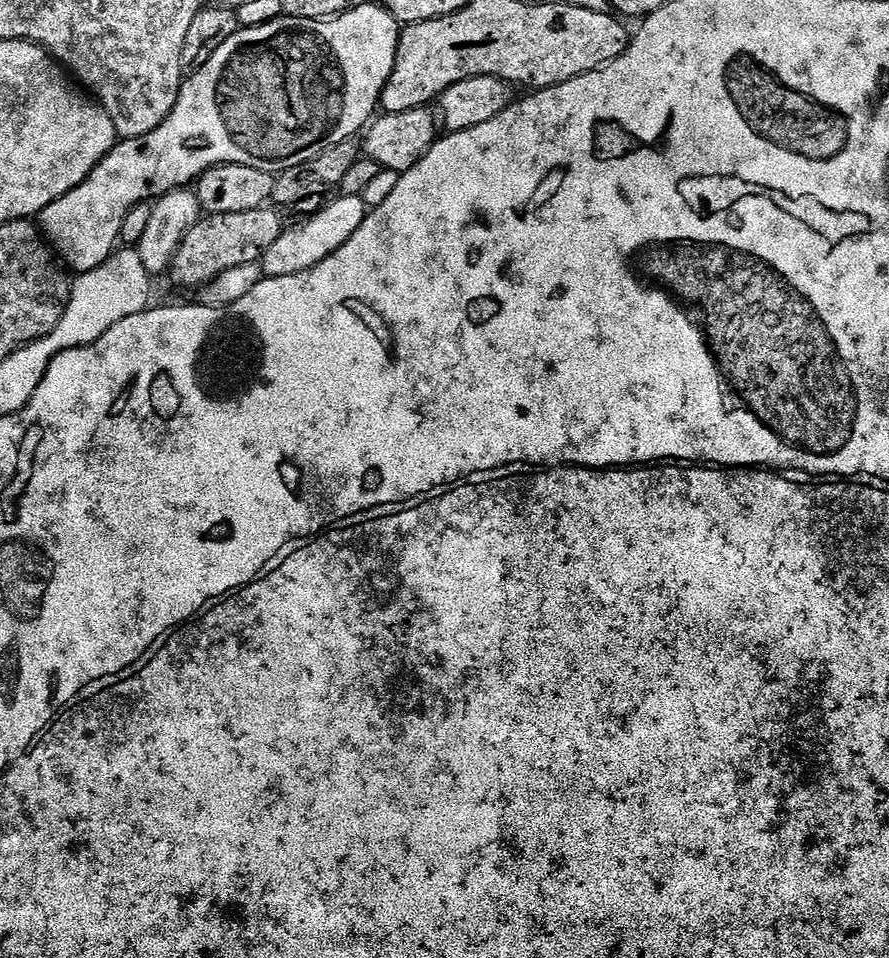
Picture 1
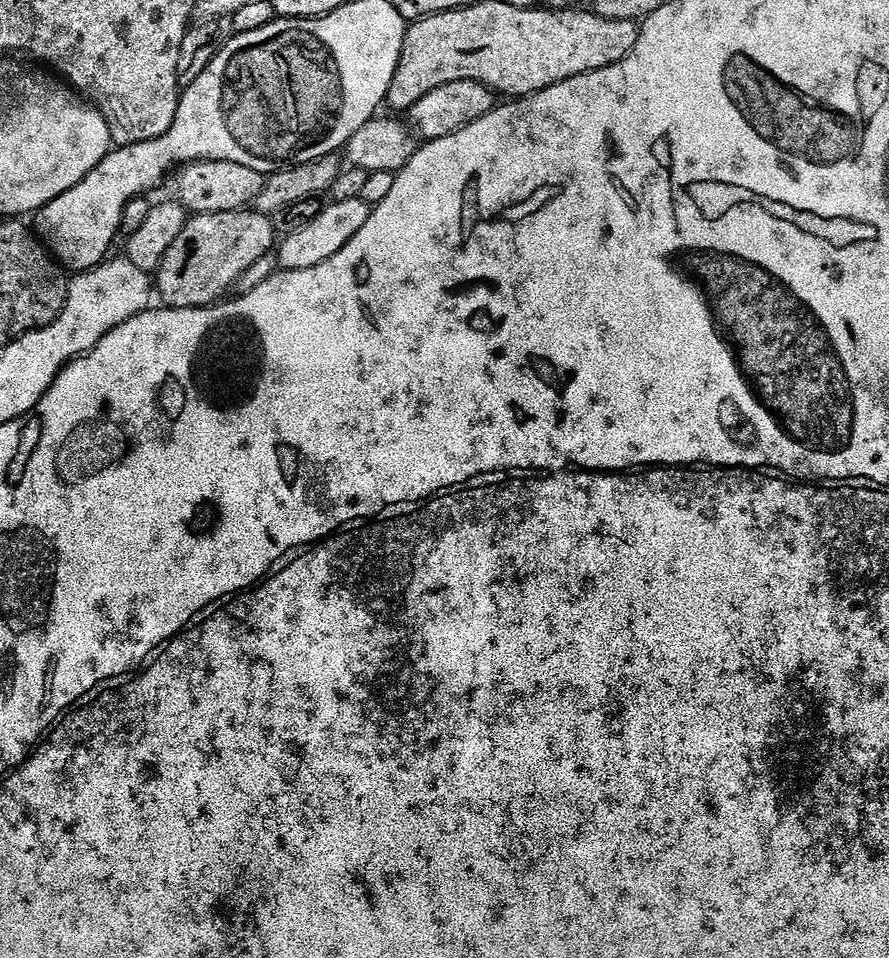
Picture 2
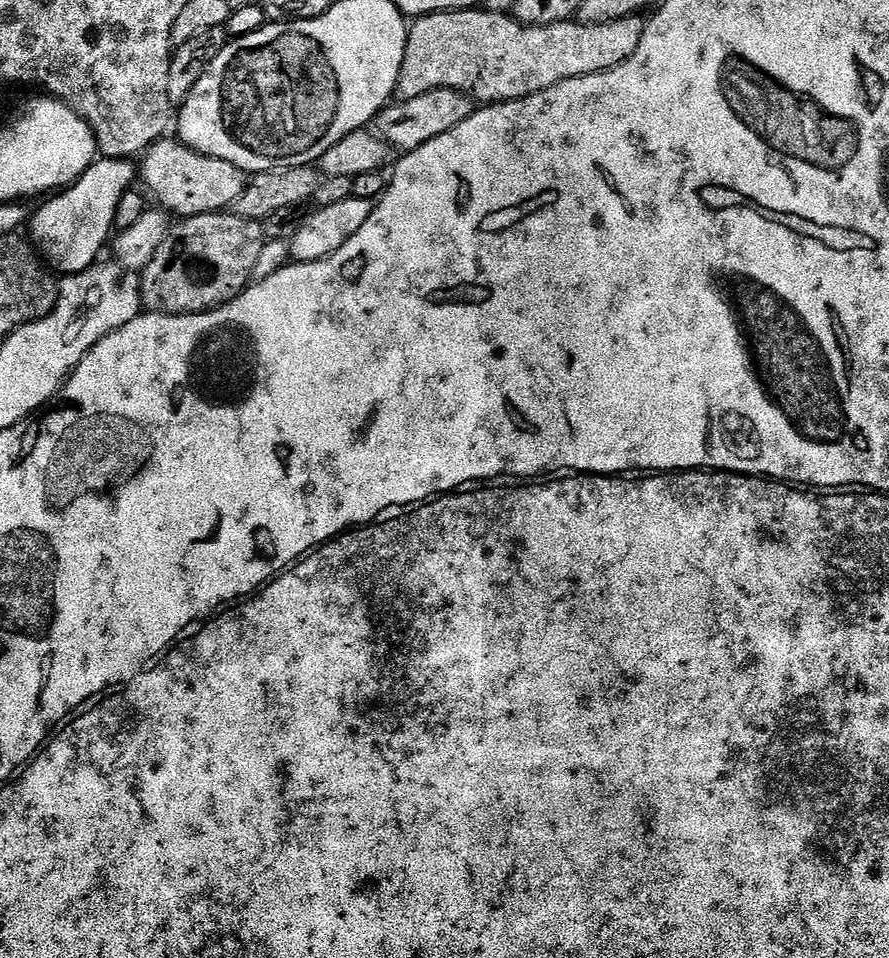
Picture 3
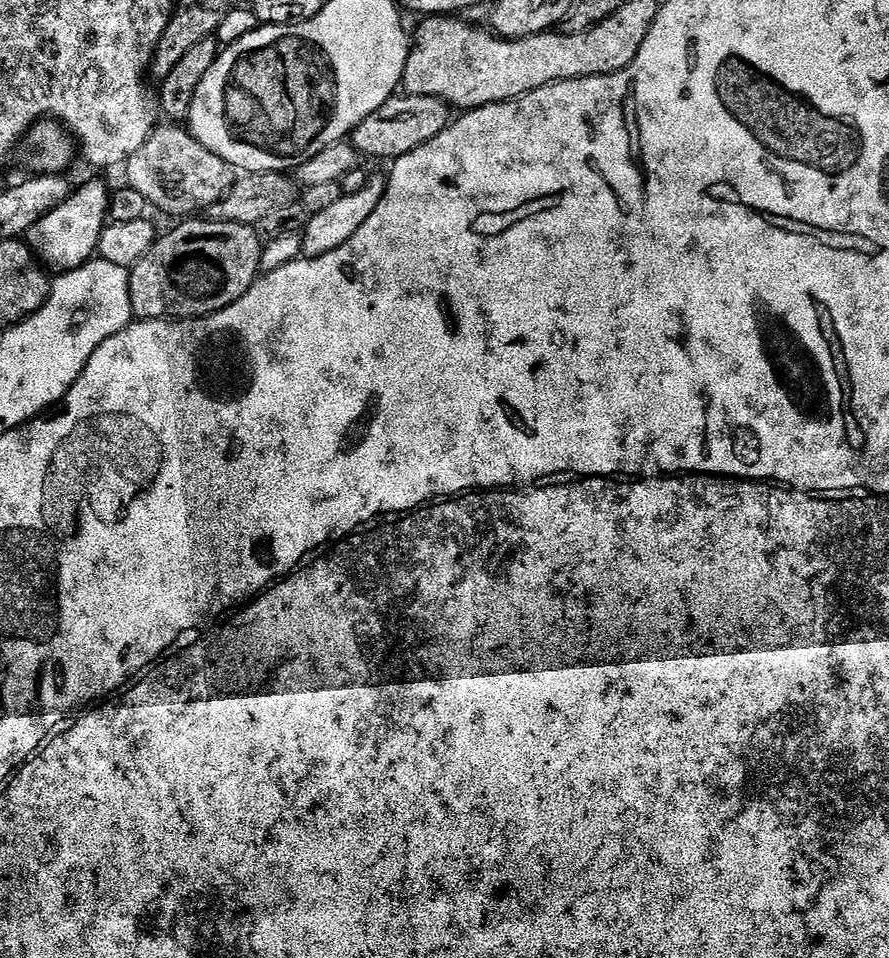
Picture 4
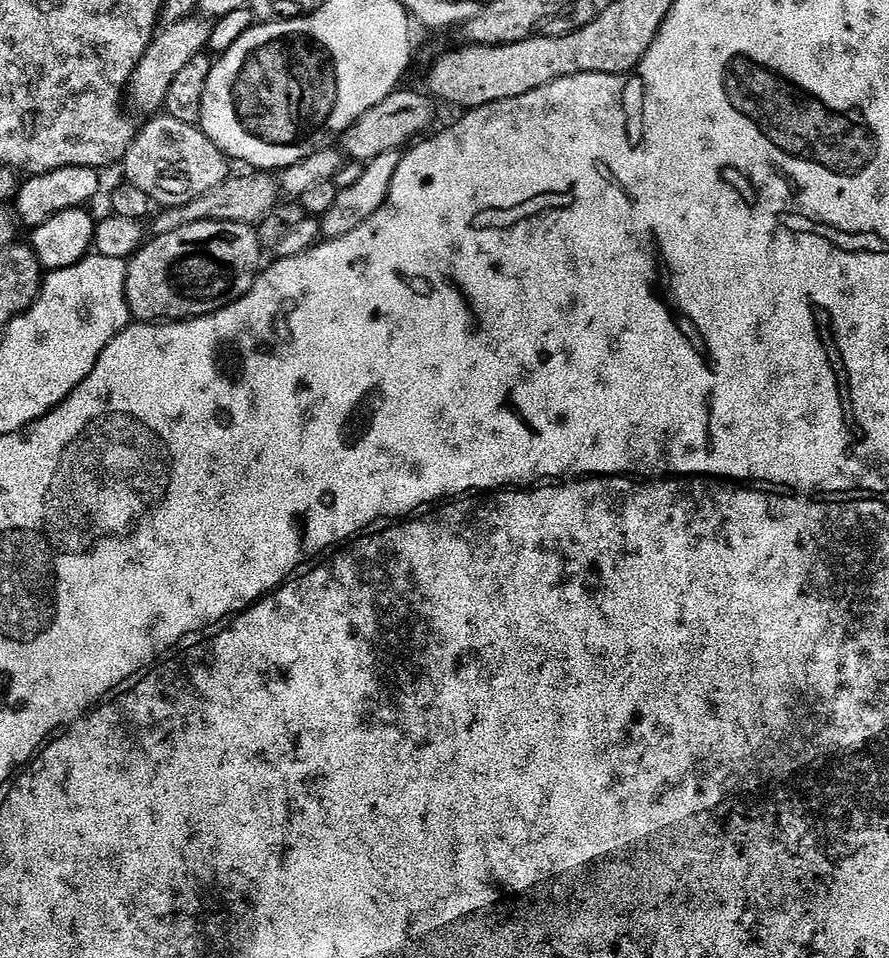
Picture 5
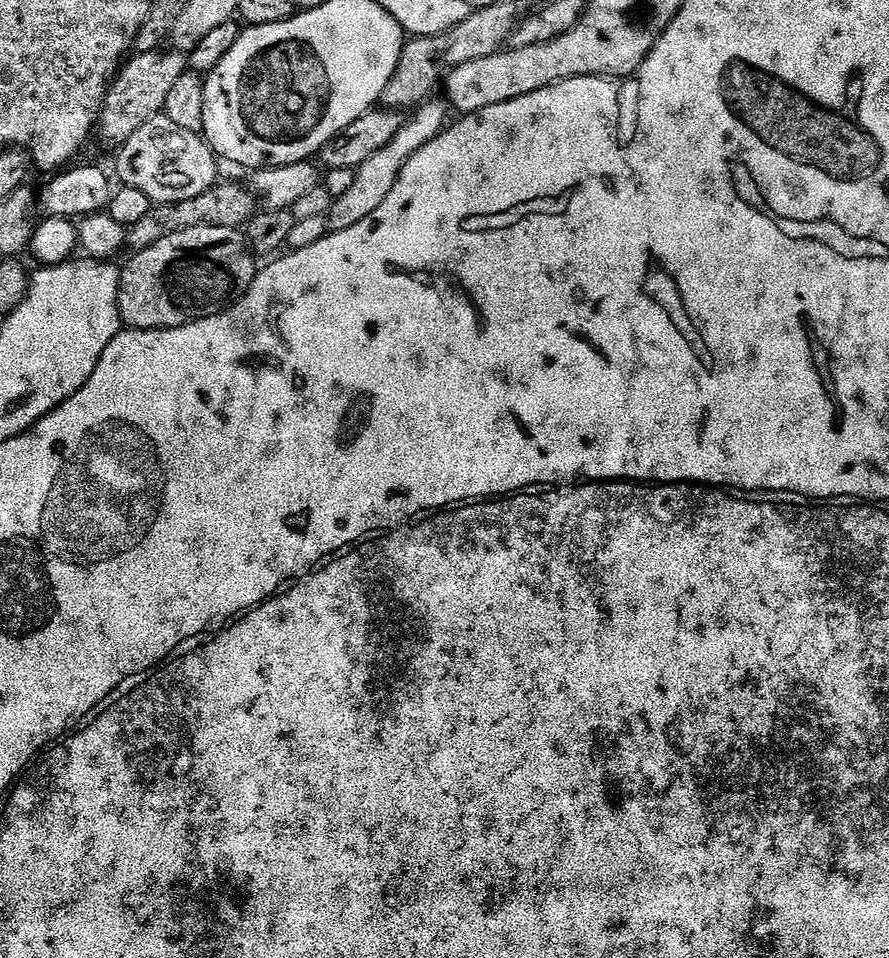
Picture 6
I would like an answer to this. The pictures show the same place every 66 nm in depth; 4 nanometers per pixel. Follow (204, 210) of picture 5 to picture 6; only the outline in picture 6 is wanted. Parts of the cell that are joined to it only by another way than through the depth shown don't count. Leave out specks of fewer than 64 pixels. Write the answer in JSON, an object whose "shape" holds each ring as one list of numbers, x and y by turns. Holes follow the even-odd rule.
{"shape":[[217,182,210,190,198,194,198,198,190,198,181,204,158,204,144,218,134,222,126,232,127,247,132,250,149,248,154,242,166,238,175,232,190,230,194,226,226,226,243,229,258,212,258,200,247,187,240,184,223,184]]}

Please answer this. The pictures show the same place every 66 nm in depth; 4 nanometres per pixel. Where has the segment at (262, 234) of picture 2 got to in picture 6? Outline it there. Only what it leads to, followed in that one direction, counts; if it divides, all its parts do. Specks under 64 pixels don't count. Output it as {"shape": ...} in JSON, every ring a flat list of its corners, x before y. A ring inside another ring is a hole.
{"shape":[[194,226,154,242,149,248,139,249,120,273,120,289,116,305,120,319,129,329,181,328,194,320,201,320,224,311,252,284,258,264,252,261,253,253,245,237,235,228,226,226]]}

